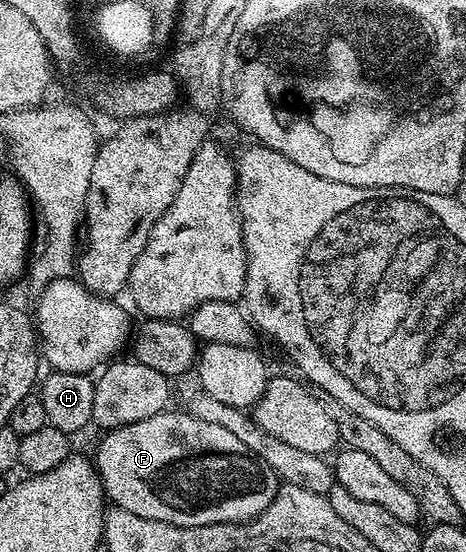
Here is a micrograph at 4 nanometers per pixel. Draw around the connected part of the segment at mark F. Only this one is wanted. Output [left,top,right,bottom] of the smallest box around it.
[93,409,281,527]

